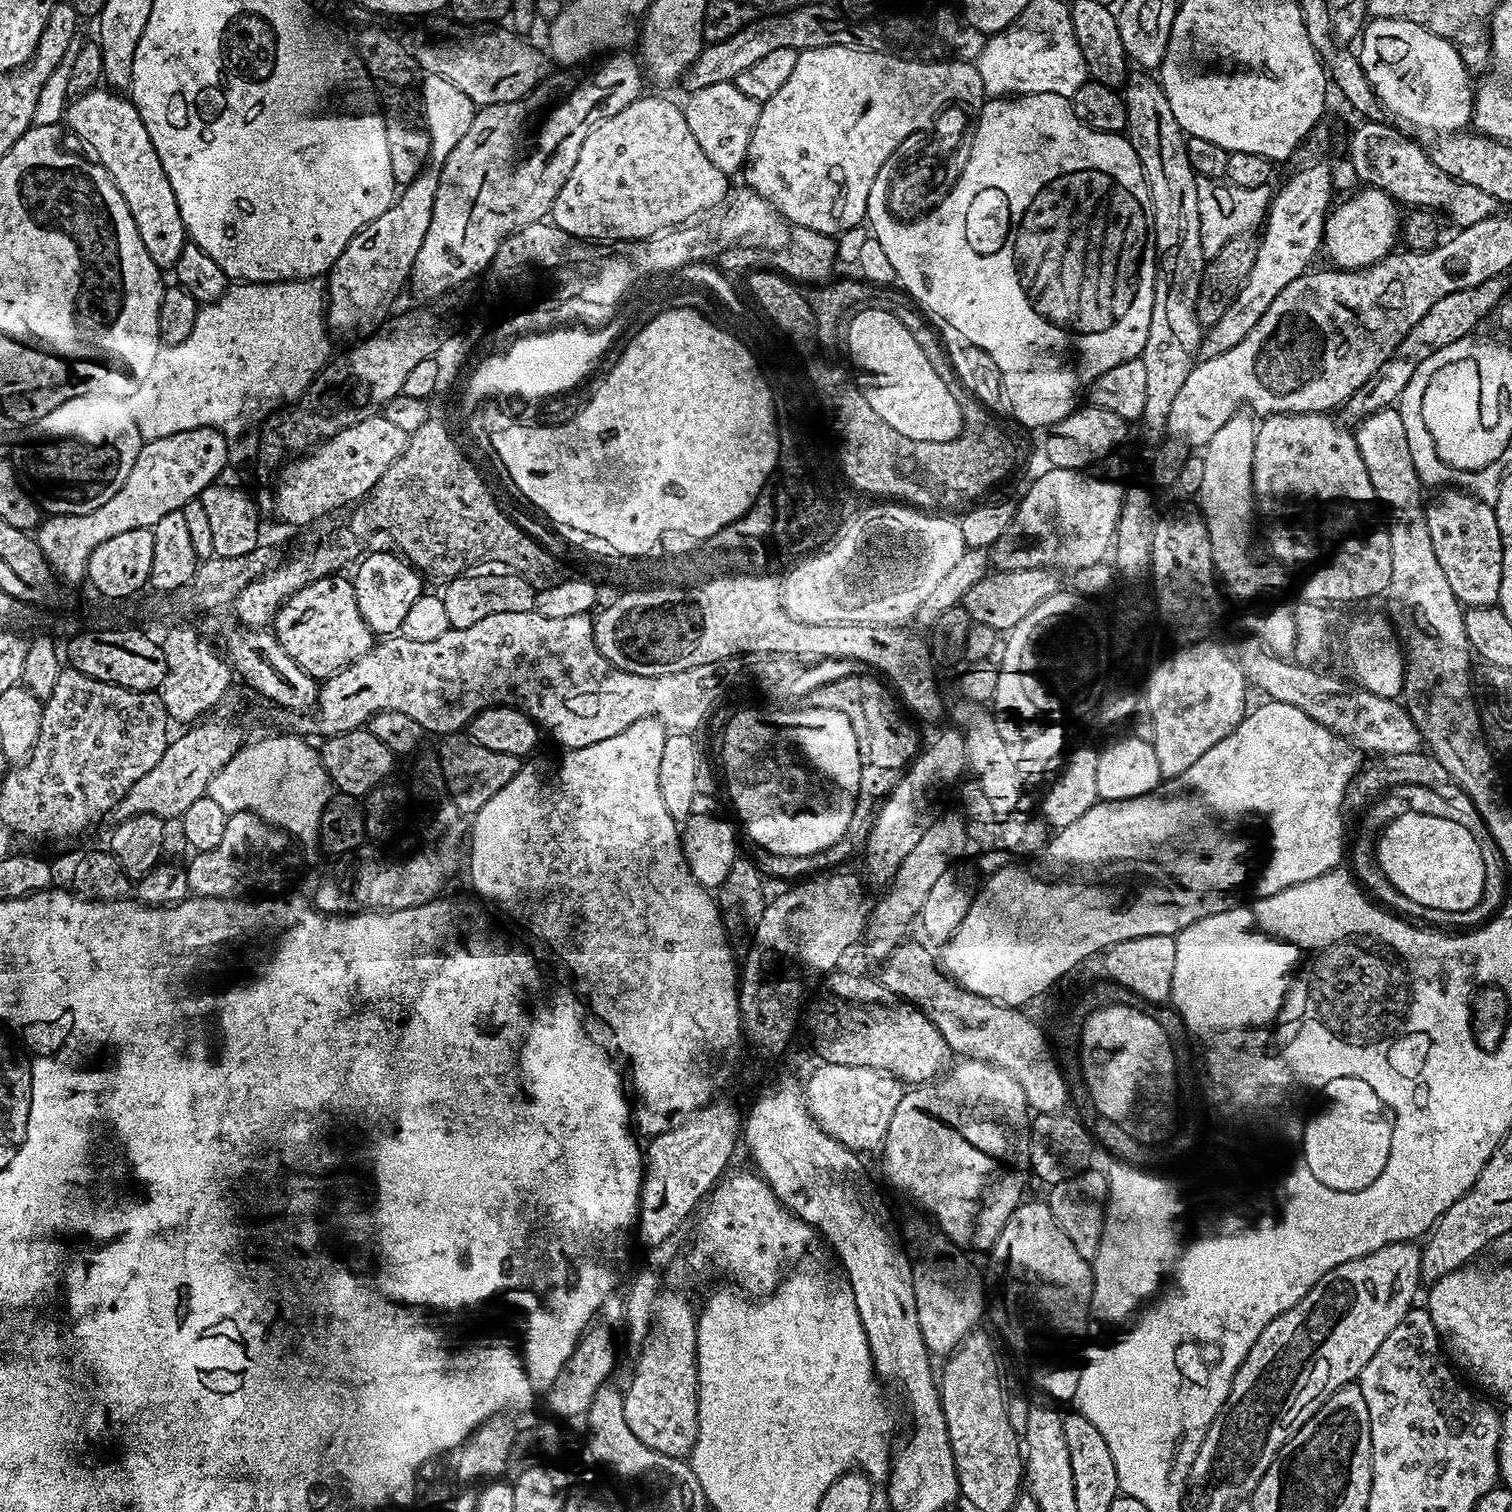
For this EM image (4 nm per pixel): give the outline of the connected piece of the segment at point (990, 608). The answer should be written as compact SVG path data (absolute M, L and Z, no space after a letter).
M1046 568L1009 572L992 570L982 578L982 582L974 582L974 586L966 590L962 606L968 611L972 621L990 626L998 634L1004 634L1018 626L1018 622L1022 622L1022 618L1026 618L1026 614L1030 614L1030 610L1038 606L1038 602L1046 602L1046 598L1061 591L1062 584L1056 576L1059 575L1055 571Z

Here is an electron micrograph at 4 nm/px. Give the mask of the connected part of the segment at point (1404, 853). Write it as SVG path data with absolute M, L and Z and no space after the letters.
M1407 812L1398 818L1394 818L1389 824L1384 825L1379 833L1375 845L1375 858L1377 864L1380 865L1380 871L1388 881L1395 886L1399 892L1406 894L1406 898L1410 898L1410 902L1414 902L1417 908L1431 910L1436 912L1456 912L1455 914L1463 914L1468 912L1474 906L1478 906L1478 902L1484 893L1484 883L1486 882L1486 866L1482 862L1482 850L1478 846L1478 842L1474 842L1474 834L1470 834L1466 827L1458 826L1450 818L1434 818L1430 814L1418 814L1417 812Z

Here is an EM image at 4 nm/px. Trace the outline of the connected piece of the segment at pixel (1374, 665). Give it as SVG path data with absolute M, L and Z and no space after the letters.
M1387 615L1360 616L1344 634L1344 668L1351 683L1382 698L1396 698L1404 691L1404 650Z

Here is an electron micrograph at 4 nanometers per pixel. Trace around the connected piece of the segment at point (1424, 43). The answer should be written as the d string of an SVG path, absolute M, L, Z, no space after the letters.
M1372 18L1364 25L1359 44L1360 65L1385 113L1397 116L1401 125L1409 124L1420 132L1447 134L1469 127L1474 103L1474 84L1468 81L1470 69L1464 64L1461 49L1452 41L1418 26L1418 22L1402 18Z

